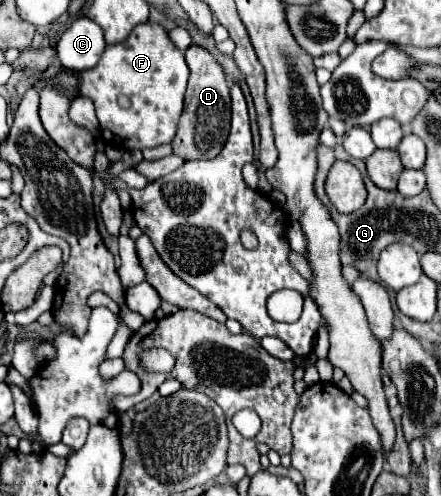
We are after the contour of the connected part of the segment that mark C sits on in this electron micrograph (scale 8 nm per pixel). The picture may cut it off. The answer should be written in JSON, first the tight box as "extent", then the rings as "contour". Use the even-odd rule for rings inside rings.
{"extent":[57,18,105,70],"contour":[[[77,18],[57,40],[57,56],[69,70],[89,70],[97,66],[105,52],[103,30],[89,18]]]}

